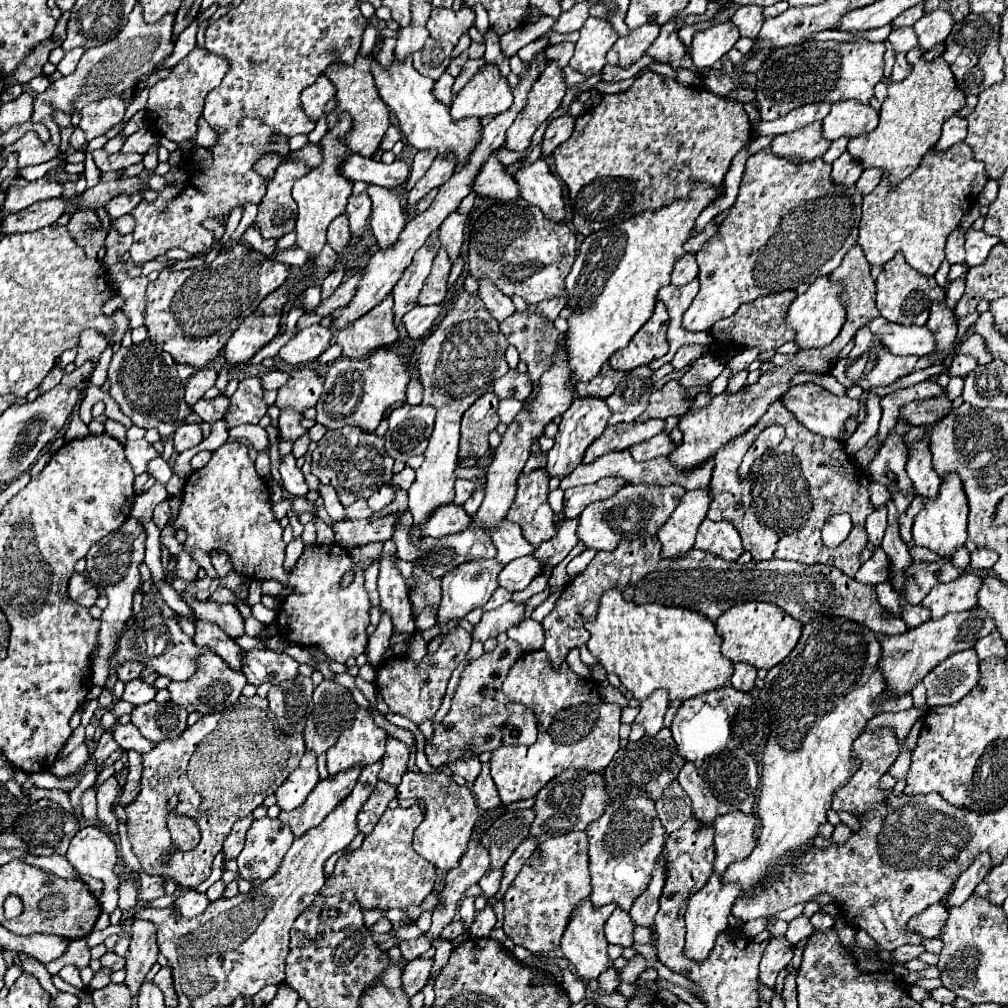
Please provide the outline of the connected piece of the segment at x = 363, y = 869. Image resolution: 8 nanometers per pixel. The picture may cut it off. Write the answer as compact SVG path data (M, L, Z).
M413 805L409 809L387 809L375 829L365 837L363 845L347 853L337 861L333 875L325 879L321 895L341 895L353 891L363 909L407 909L409 905L421 905L421 901L433 891L437 869L429 863L429 879L421 879L427 871L427 861L411 847L413 831L423 821L423 811Z

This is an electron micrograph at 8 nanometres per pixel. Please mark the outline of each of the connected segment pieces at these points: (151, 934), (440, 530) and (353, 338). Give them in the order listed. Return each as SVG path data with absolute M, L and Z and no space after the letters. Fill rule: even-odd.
M133 919L129 953L125 957L127 977L123 981L129 987L131 997L137 997L137 993L145 981L145 975L157 961L159 947L157 947L156 935L157 929L153 927L153 923L145 923L143 919Z
M447 503L447 505L441 505L437 507L427 523L421 525L421 535L423 537L445 537L445 535L451 535L451 533L459 533L463 531L465 527L469 527L471 519L469 515L463 511L463 507L455 505L455 503Z
M387 295L377 307L335 337L343 347L343 357L349 359L361 359L375 349L393 345L397 339L399 329L393 323L393 295Z

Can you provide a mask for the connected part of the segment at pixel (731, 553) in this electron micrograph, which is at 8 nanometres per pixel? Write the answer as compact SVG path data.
M705 519L697 531L695 549L709 551L727 561L737 561L745 551L741 543L741 535L737 533L735 525L725 519L723 521Z

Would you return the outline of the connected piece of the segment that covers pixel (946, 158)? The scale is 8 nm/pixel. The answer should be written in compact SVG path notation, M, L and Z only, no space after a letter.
M965 141L955 143L947 151L931 149L923 157L919 167L895 187L891 187L887 179L881 179L879 185L863 199L863 217L859 223L859 245L869 265L885 265L889 259L895 257L895 253L901 251L915 271L925 277L933 277L945 259L947 235L959 227L965 209L977 201L977 195L981 193L987 181L989 177L985 173L985 163L973 159L973 151Z

